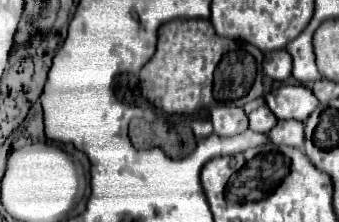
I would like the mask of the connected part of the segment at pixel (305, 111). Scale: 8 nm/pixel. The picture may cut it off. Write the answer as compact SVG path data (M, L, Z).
M278 86L264 94L266 106L278 120L300 120L304 122L316 108L316 96L304 86Z

